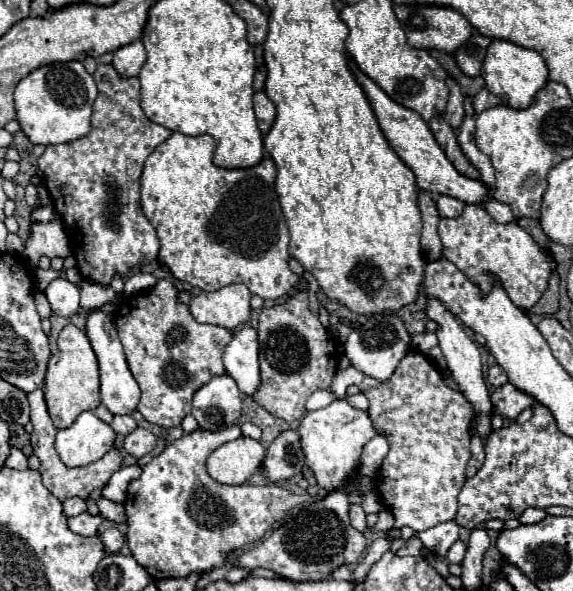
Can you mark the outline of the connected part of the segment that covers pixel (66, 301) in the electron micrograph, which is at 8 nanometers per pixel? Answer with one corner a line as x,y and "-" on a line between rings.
54,278
48,288
44,290
48,302
50,302
50,308
54,314
58,316
72,316
80,310
80,290
76,284
68,282
66,278

